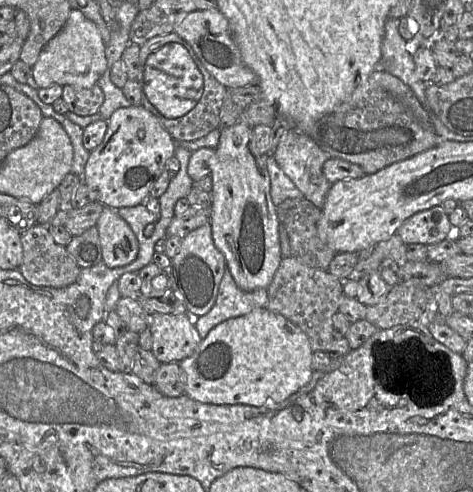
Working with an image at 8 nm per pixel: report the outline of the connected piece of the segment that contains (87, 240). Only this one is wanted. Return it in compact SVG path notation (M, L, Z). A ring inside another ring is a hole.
M97 226L73 236L66 246L67 252L81 268L90 268L102 262L102 250Z

